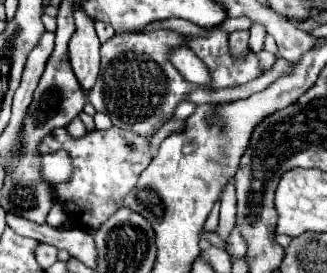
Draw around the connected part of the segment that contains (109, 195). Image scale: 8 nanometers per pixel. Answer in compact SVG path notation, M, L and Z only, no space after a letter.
M118 126L88 132L82 138L72 138L64 128L56 128L38 144L38 152L56 150L66 150L74 166L72 180L66 184L56 184L58 202L70 208L74 226L84 226L90 232L98 230L98 226L120 208L120 200L136 186L138 176L152 160L148 140Z

